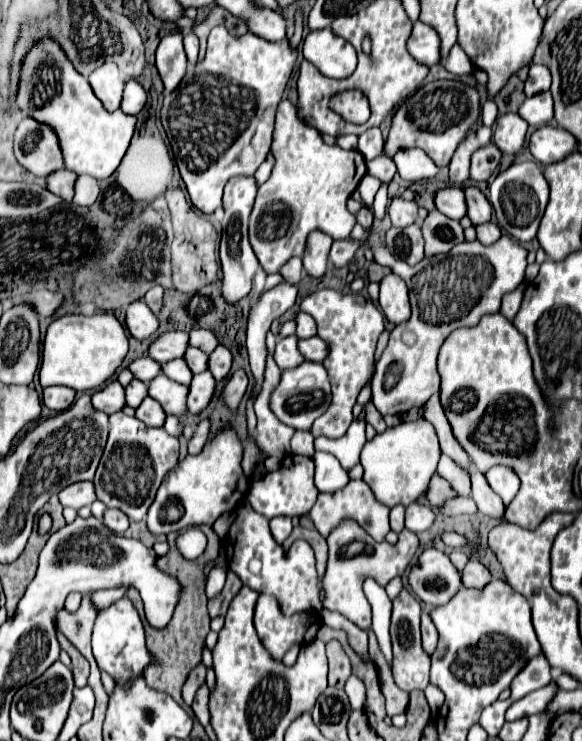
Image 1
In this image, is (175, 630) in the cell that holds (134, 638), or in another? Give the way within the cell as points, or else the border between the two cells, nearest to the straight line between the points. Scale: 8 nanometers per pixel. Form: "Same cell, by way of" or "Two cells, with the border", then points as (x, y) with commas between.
Two cells, with the border (125, 596), (128, 596), (128, 599), (134, 604), (136, 611), (138, 611), (141, 617), (146, 645), (155, 657), (154, 662), (144, 671), (143, 678)

